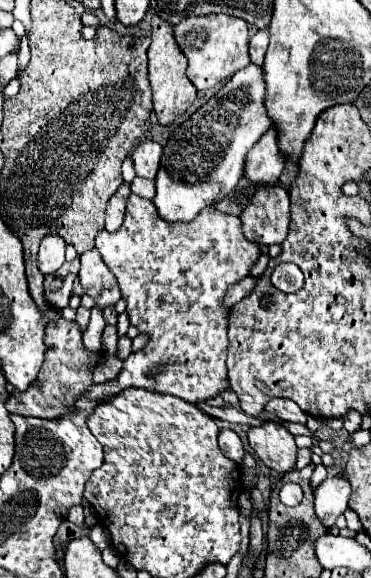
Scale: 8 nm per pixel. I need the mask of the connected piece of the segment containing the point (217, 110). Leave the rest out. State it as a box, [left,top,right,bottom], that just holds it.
[152,64,272,222]

